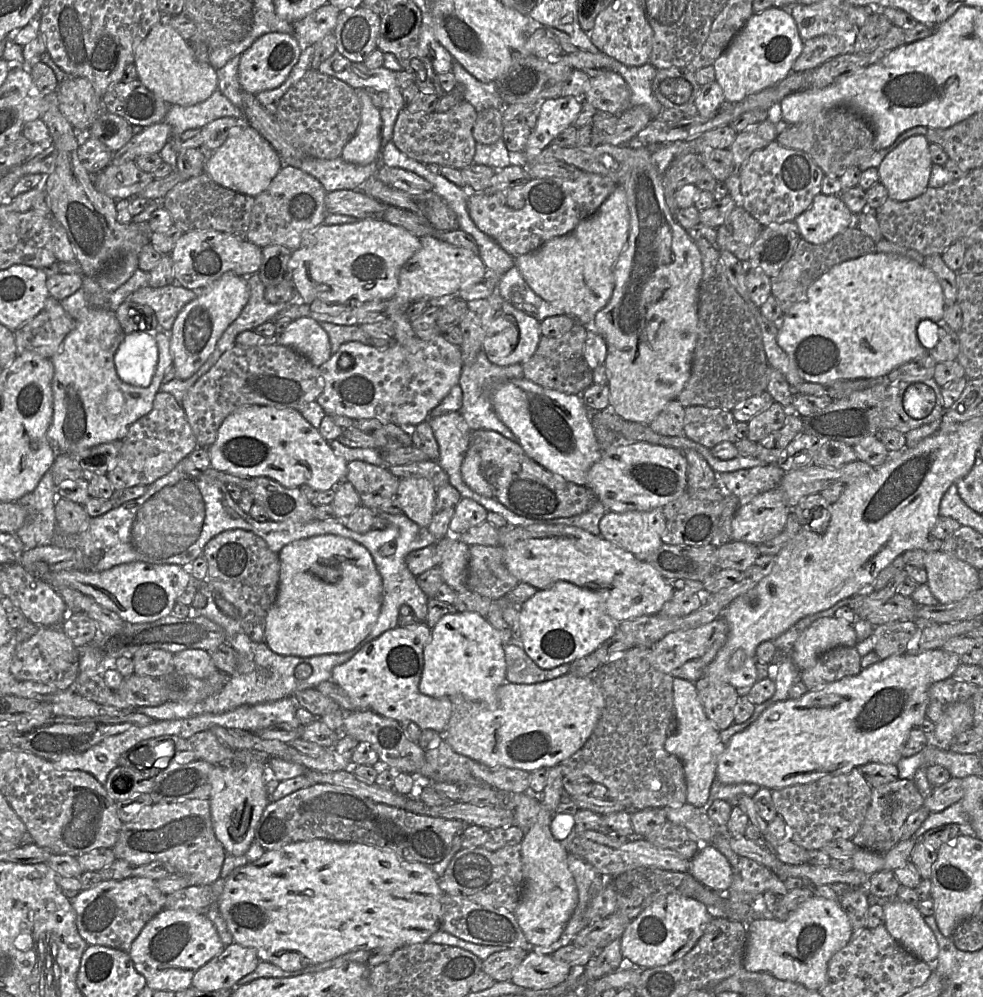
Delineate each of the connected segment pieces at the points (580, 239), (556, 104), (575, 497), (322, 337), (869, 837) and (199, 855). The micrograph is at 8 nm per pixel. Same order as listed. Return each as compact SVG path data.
M617 185L595 213L580 221L572 231L550 239L530 253L514 257L515 266L538 296L561 306L565 315L589 329L596 313L611 298L615 283L614 266L626 246L629 229L626 192Z
M567 96L543 100L538 105L537 124L530 132L524 154L534 156L566 128L574 125L581 111L581 98Z
M471 431L470 444L479 452L481 471L493 487L494 497L515 514L532 519L534 524L545 524L549 520L579 515L589 510L597 499L589 487L569 482L547 470L530 458L517 441L512 441L496 431Z
M301 317L293 320L277 337L278 344L290 347L320 367L332 355L327 332L314 319Z
M896 779L886 785L872 788L871 801L864 821L851 839L859 849L885 853L900 841L900 831L907 817L925 804L913 780Z
M189 799L182 802L154 803L129 823L123 823L118 839L112 847L118 860L125 860L134 867L162 861L184 876L189 886L212 885L220 878L226 851L216 838L212 823L209 799Z

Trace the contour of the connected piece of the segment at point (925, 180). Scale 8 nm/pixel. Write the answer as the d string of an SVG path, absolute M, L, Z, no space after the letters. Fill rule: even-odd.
M913 135L899 143L878 167L880 182L886 187L888 198L902 202L922 195L929 187L932 165L929 142L925 135Z

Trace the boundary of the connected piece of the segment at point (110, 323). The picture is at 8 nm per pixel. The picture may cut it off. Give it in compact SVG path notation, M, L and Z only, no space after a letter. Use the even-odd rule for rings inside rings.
M91 306L80 311L74 329L66 336L57 352L50 358L54 366L52 380L53 418L47 436L55 451L60 453L80 452L98 444L122 440L127 435L129 427L151 411L154 398L160 391L165 372L173 364L173 361L168 336L157 332L155 329L148 334L154 337L158 346L156 371L148 387L134 386L122 381L116 372L114 355L126 334L117 320L115 312L110 309ZM113 390L120 391L124 398L124 410L118 415L111 414L106 408L106 397Z

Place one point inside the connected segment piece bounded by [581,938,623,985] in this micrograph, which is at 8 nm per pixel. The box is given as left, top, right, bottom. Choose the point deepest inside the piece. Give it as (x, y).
(608, 961)

